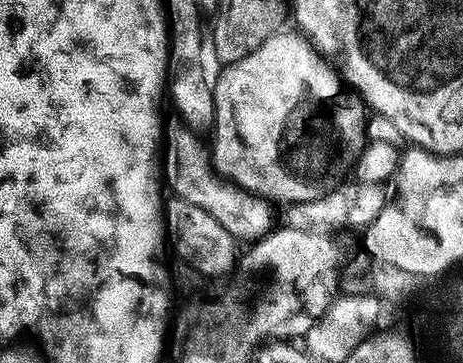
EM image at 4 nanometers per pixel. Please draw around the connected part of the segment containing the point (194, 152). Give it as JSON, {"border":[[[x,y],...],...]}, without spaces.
{"border":[[[175,118],[167,123],[167,137],[171,139],[173,151],[171,153],[173,165],[173,187],[174,196],[187,203],[203,208],[225,229],[226,232],[236,239],[259,239],[268,232],[270,225],[265,219],[273,219],[270,208],[261,211],[255,203],[256,195],[238,187],[229,181],[220,179],[220,176],[212,169],[212,156],[210,150],[199,141],[197,134],[189,128],[182,120]]]}

